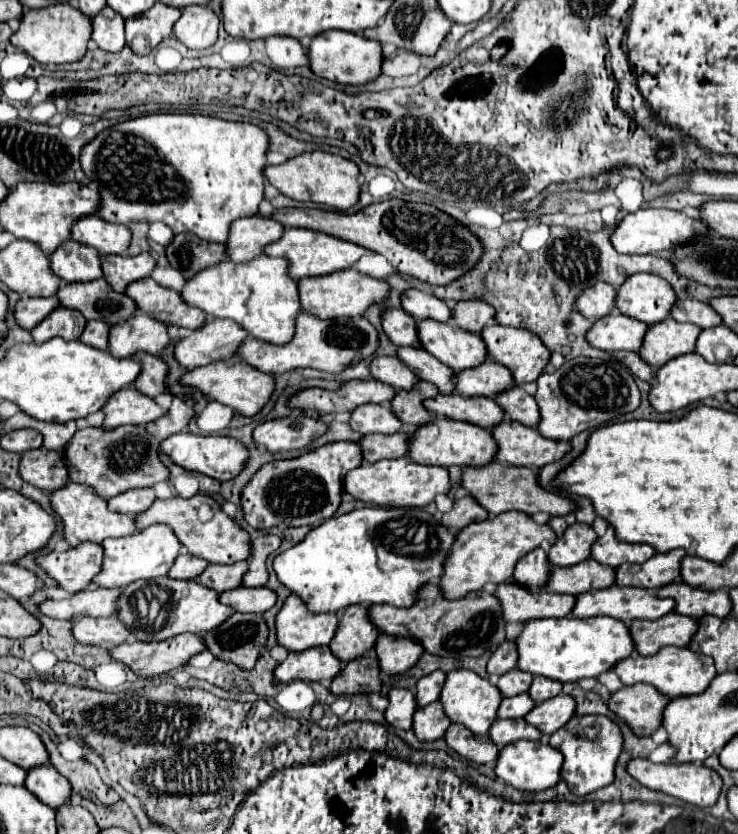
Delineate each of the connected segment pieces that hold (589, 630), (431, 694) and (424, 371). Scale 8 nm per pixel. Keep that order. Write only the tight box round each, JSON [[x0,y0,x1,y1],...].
[[517,616,635,682],[417,670,445,708],[399,348,455,394]]

